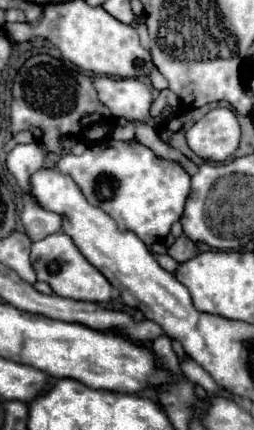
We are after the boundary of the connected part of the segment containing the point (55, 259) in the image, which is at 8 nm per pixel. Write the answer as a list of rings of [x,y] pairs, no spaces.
[[[54,233],[42,241],[36,241],[32,245],[30,259],[38,281],[48,283],[52,291],[60,297],[94,301],[94,303],[104,303],[104,301],[110,301],[112,297],[112,285],[108,283],[108,279],[92,263],[88,263],[88,259],[78,251],[74,241],[66,233]]]

